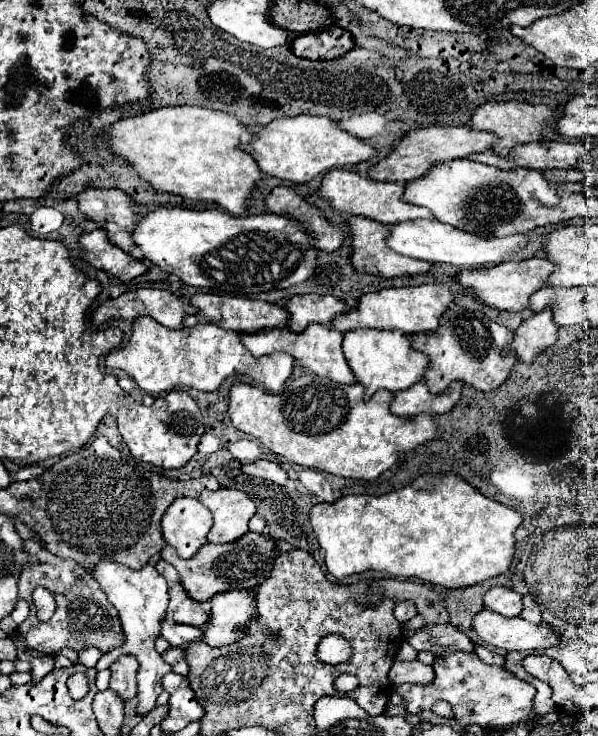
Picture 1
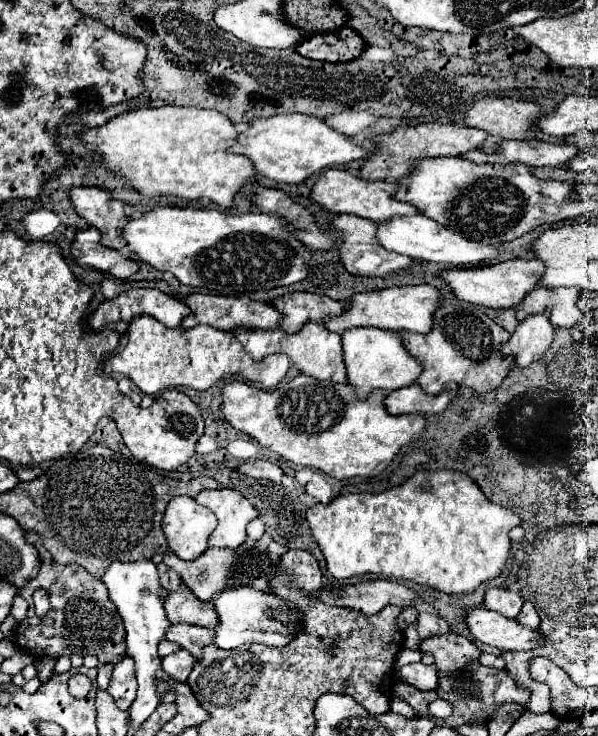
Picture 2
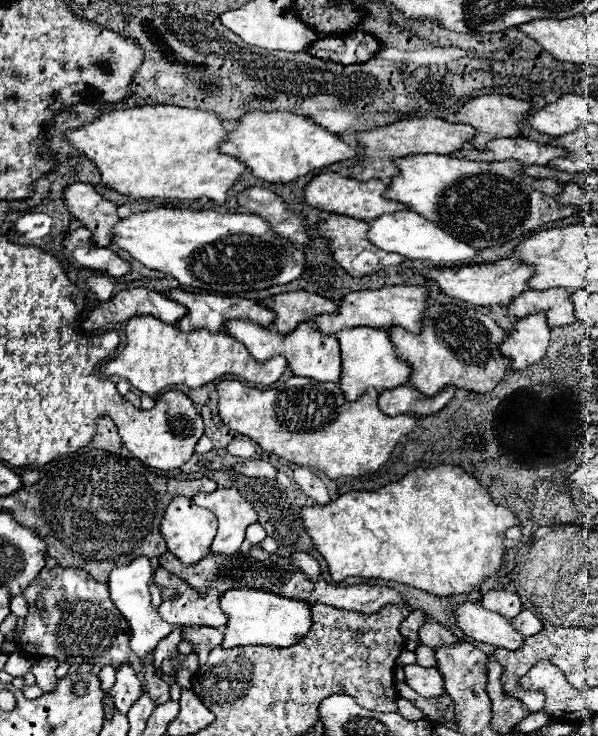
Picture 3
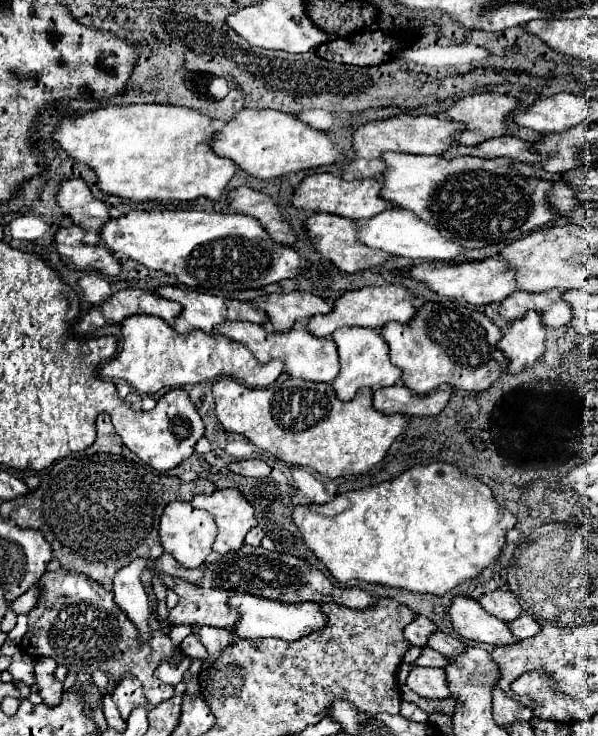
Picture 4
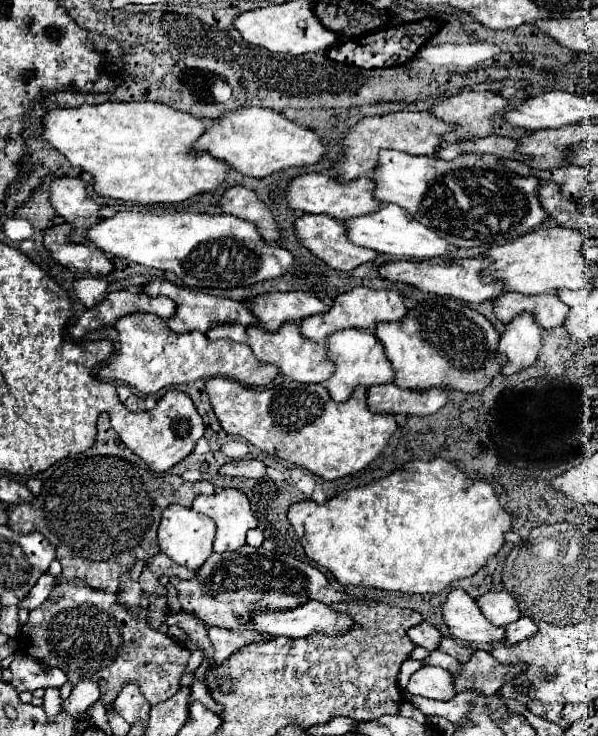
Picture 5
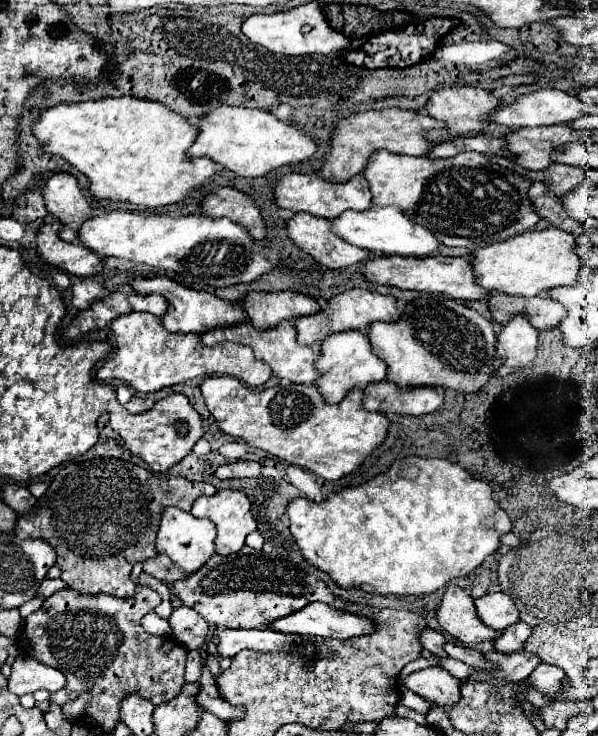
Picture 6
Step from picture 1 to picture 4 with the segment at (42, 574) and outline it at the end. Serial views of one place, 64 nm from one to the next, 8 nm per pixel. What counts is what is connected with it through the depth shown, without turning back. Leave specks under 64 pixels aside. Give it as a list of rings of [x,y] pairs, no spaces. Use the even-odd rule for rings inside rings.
[[[64,570],[46,572],[40,578],[40,586],[44,588],[44,596],[28,614],[28,630],[20,642],[22,652],[28,652],[32,658],[54,658],[58,666],[66,666],[72,674],[92,674],[102,670],[110,674],[116,684],[124,672],[132,672],[142,682],[150,706],[158,706],[174,696],[174,686],[164,684],[154,676],[160,662],[182,660],[184,656],[168,636],[156,636],[148,648],[136,648],[136,640],[140,640],[136,626],[124,616],[124,612],[120,612],[112,592],[100,588],[100,584],[88,580],[84,574]]]

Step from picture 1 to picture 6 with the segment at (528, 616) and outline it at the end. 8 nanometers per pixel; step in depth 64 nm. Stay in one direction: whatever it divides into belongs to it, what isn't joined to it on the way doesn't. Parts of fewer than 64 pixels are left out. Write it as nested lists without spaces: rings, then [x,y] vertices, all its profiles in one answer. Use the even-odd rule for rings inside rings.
[[[516,622],[510,628],[506,628],[496,640],[494,640],[494,650],[496,652],[504,652],[504,654],[512,654],[512,652],[520,652],[524,648],[524,642],[528,640],[530,634],[530,626],[526,622]]]

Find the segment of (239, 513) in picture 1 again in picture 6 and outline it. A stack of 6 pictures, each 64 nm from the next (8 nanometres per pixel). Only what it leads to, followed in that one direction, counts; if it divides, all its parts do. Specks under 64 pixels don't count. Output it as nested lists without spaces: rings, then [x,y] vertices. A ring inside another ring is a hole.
[[[220,490],[214,496],[202,496],[194,502],[192,514],[208,518],[216,524],[216,554],[234,554],[244,546],[250,532],[256,530],[256,520],[250,512],[250,502],[244,492]]]

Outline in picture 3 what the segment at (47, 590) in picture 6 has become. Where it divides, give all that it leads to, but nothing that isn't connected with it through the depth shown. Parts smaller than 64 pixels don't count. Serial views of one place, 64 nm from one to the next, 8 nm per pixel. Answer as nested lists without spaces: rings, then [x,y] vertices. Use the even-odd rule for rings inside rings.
[[[20,594],[20,596],[14,596],[12,600],[10,600],[10,610],[12,610],[12,614],[16,614],[18,618],[20,616],[26,616],[28,614],[28,602],[26,602],[26,598]]]

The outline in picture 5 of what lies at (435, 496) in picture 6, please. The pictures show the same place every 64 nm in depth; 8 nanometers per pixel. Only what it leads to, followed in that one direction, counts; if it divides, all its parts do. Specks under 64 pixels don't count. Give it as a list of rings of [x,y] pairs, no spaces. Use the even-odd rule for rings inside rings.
[[[436,458],[436,460],[412,460],[412,462],[406,462],[402,468],[398,468],[396,472],[388,474],[386,478],[380,478],[376,482],[370,482],[368,486],[358,486],[358,488],[352,488],[352,490],[346,490],[346,492],[340,492],[338,496],[326,500],[324,504],[316,504],[312,500],[302,500],[302,502],[296,502],[290,506],[288,510],[288,520],[296,532],[296,536],[300,538],[300,544],[306,552],[306,556],[324,566],[328,572],[332,572],[332,576],[342,584],[342,586],[366,586],[366,588],[378,588],[378,590],[388,590],[388,592],[406,592],[406,594],[438,594],[442,592],[446,586],[450,586],[454,580],[458,578],[466,578],[466,576],[472,576],[476,574],[488,560],[488,556],[496,554],[502,544],[504,544],[504,534],[510,530],[512,526],[512,518],[510,514],[500,506],[498,498],[494,496],[494,490],[490,484],[482,482],[482,480],[472,480],[468,478],[462,470],[458,470],[452,462],[446,462],[442,458]]]

